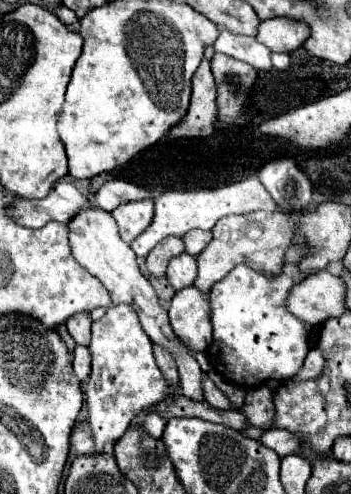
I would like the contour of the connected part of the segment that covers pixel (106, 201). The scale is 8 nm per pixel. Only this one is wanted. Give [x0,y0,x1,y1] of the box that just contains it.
[93,179,153,211]

